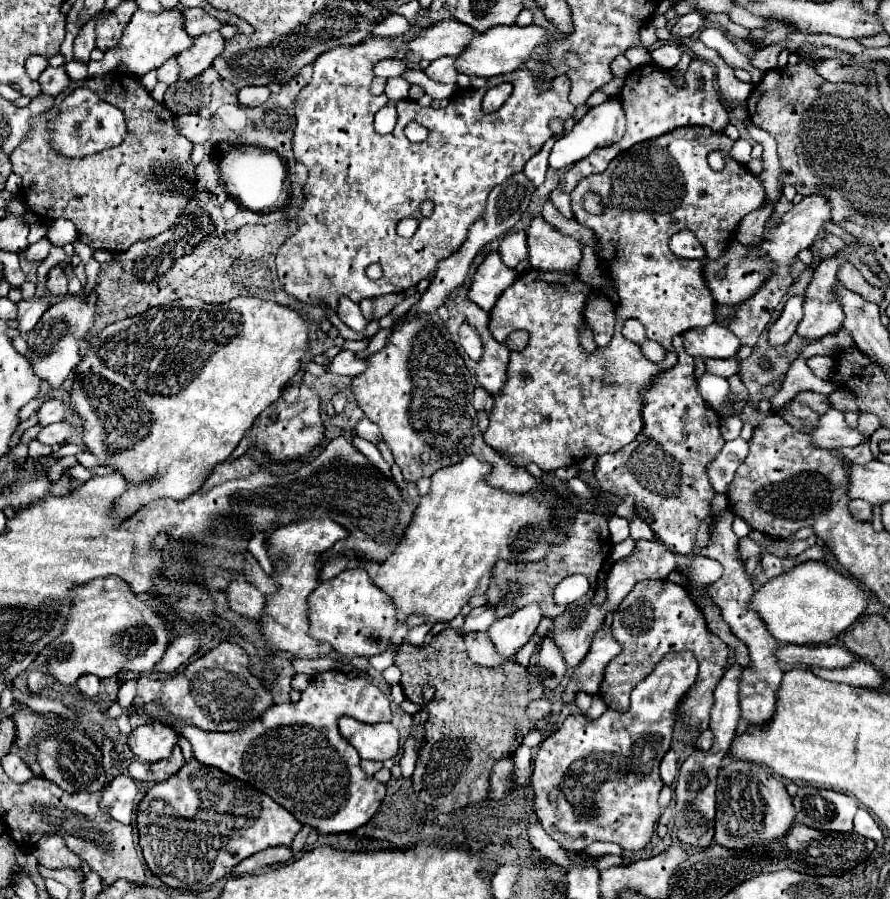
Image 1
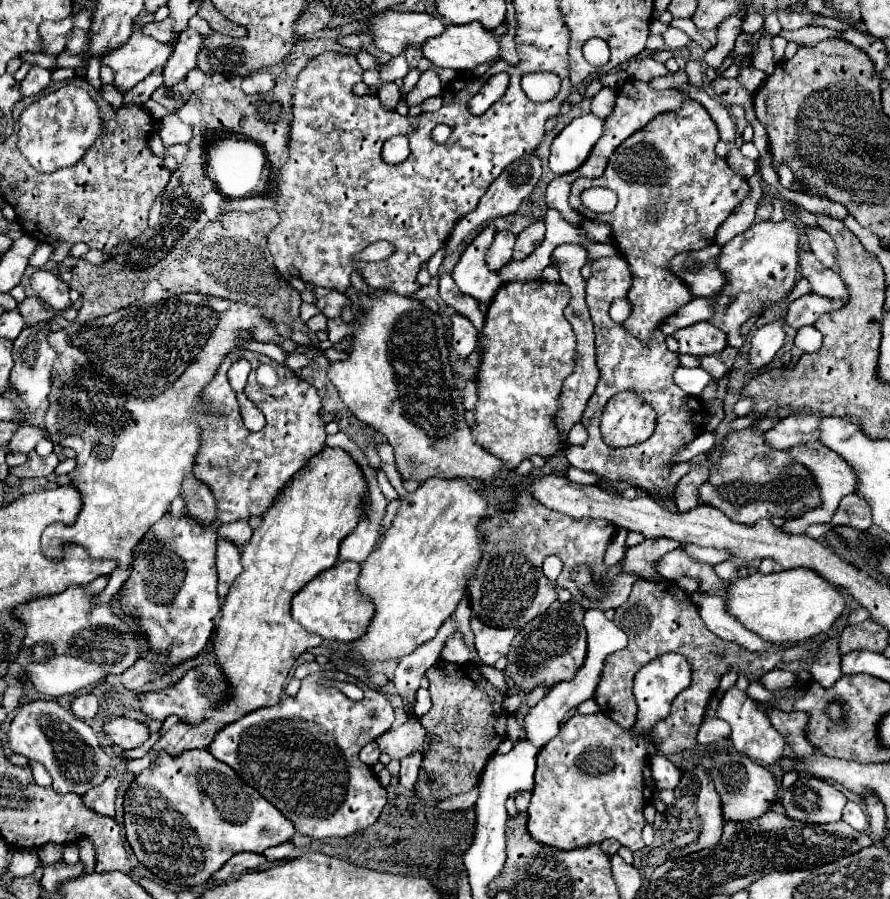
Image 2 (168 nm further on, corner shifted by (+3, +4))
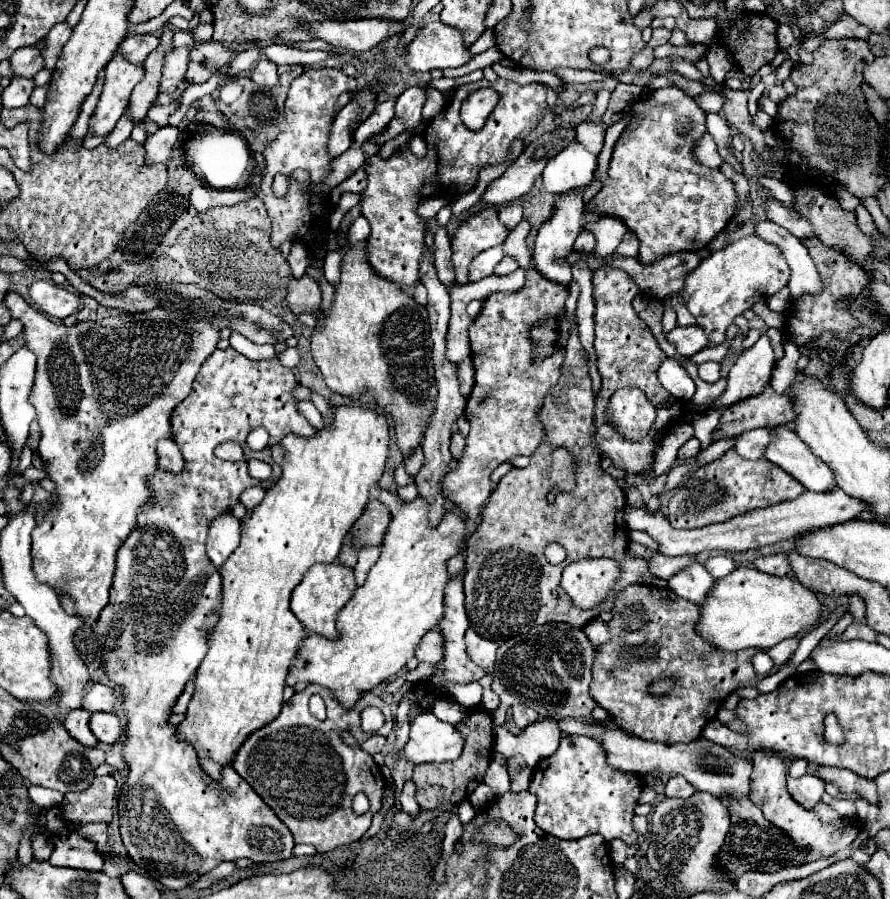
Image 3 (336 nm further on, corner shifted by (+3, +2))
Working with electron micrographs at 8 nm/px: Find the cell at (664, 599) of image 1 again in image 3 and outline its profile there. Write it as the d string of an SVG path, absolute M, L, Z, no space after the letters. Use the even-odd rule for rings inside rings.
M631 584L615 596L613 618L607 622L611 640L595 650L593 662L593 680L589 686L591 698L603 706L611 718L639 738L661 740L661 742L693 742L701 736L703 726L717 716L723 700L739 686L755 686L757 674L753 670L751 658L757 654L757 648L745 648L741 652L723 652L699 638L695 624L699 618L699 606L683 600L669 588L653 588L645 584ZM673 678L673 690L669 702L653 702L649 686L655 680Z

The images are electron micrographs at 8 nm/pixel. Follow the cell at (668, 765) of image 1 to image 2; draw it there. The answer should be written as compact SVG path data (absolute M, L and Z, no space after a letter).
M651 756L651 772L653 772L653 780L655 780L655 786L659 790L665 790L665 788L675 788L679 778L681 778L681 772L679 768L667 760L665 756Z

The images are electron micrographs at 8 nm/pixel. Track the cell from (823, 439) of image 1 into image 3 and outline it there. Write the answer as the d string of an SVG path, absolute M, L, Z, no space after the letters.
M757 428L757 430L747 430L737 436L733 450L747 458L747 460L757 460L763 456L765 446L771 440L771 430L769 428Z

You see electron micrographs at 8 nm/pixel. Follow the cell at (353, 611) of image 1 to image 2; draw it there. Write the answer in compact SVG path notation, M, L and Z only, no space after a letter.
M339 562L329 570L323 570L315 580L311 580L303 590L299 590L291 602L291 612L295 622L299 622L309 634L321 636L329 642L351 644L359 640L373 618L373 602L363 596L357 588L361 566L355 562Z

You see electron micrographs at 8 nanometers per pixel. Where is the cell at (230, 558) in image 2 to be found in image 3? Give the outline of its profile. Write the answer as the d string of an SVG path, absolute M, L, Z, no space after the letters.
M225 512L223 516L217 516L209 526L207 556L211 558L215 568L221 568L237 546L239 546L239 520L235 520L231 512Z

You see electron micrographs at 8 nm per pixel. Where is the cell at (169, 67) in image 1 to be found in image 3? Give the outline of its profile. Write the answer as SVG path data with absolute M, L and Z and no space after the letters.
M123 114L123 116L119 118L119 122L115 124L113 132L105 138L105 142L103 142L103 144L105 144L107 148L117 148L121 142L125 142L125 140L129 138L131 130L133 130L133 124L131 124L129 116L127 116L127 114Z

